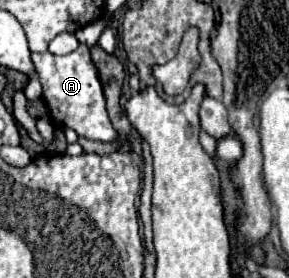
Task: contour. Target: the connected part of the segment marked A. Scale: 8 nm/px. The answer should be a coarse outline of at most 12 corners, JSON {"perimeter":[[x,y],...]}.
{"perimeter":[[89,47],[33,53],[53,125],[119,143]]}

